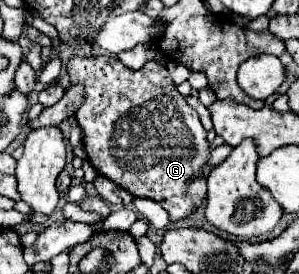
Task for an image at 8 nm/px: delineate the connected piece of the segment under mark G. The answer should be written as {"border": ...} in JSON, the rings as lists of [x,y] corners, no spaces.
{"border":[[[104,54],[72,58],[68,62],[68,76],[72,86],[84,86],[84,100],[78,106],[76,120],[84,134],[84,150],[96,172],[128,190],[132,196],[156,200],[170,214],[170,222],[192,218],[206,200],[206,176],[200,172],[206,168],[212,150],[206,128],[202,126],[196,110],[192,110],[184,96],[176,90],[166,66],[156,60],[148,60],[140,70],[130,70],[116,56]]]}

